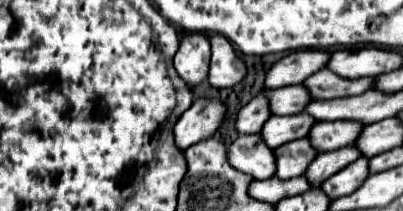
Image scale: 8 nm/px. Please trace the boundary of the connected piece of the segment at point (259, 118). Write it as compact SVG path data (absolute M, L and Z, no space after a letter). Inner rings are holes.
M256 95L246 107L240 109L238 113L238 119L236 119L236 129L242 133L242 135L248 135L248 133L260 133L266 119L272 115L270 111L270 103L266 103L266 95Z

